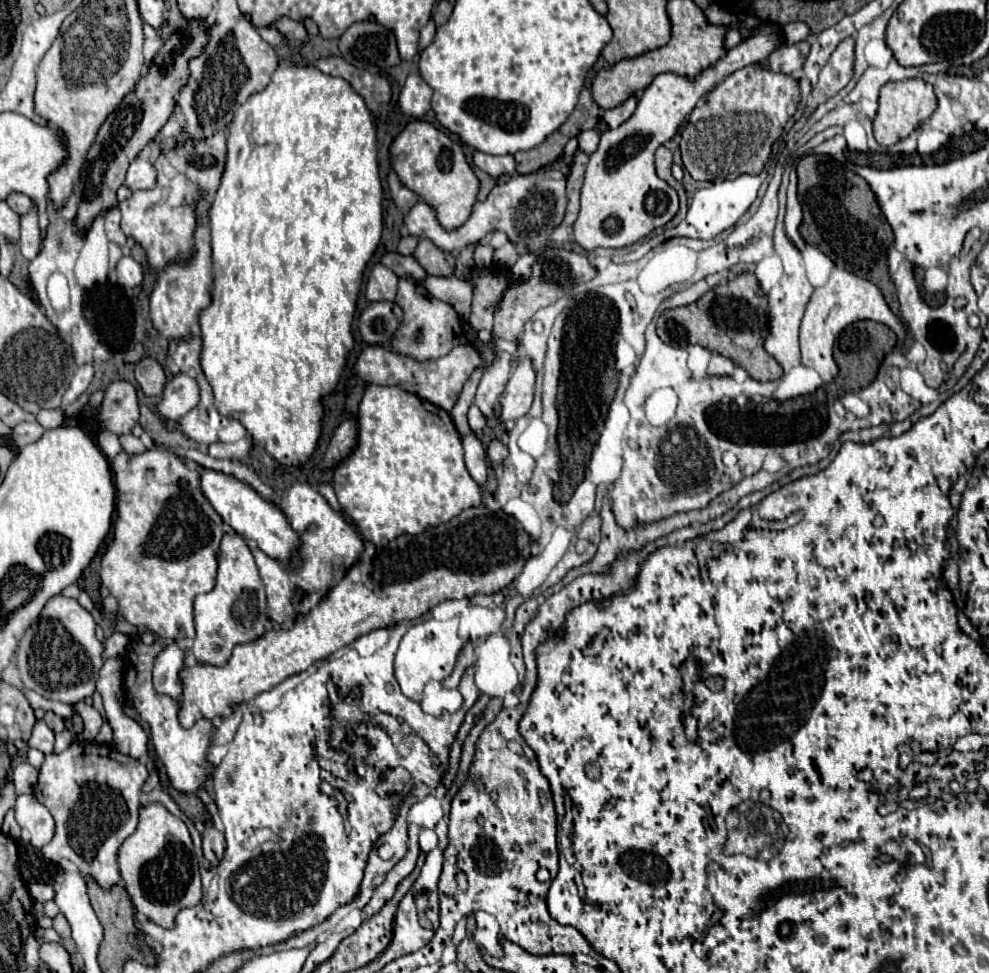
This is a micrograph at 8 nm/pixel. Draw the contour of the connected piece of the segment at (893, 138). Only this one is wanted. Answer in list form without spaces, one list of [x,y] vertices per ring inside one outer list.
[[[911,78],[911,80],[903,80],[903,82],[887,82],[881,88],[879,110],[877,110],[877,116],[873,118],[875,140],[883,146],[893,146],[899,140],[907,138],[925,120],[929,120],[935,110],[937,110],[937,98],[935,98],[933,86],[927,84],[925,80]]]

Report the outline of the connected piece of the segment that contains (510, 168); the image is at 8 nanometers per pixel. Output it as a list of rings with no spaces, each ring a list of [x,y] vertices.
[[[475,152],[473,162],[477,168],[491,174],[495,180],[501,178],[503,174],[515,174],[515,158],[509,154],[507,156],[491,156],[491,154],[483,154],[483,152]]]

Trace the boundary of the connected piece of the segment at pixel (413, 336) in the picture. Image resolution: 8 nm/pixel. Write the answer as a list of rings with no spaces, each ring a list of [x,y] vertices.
[[[399,280],[399,292],[395,302],[403,308],[405,318],[395,336],[391,338],[391,350],[399,354],[413,356],[415,360],[429,360],[429,358],[441,358],[449,354],[455,346],[463,340],[463,322],[459,314],[453,310],[453,306],[437,300],[431,296],[423,282],[417,280]]]

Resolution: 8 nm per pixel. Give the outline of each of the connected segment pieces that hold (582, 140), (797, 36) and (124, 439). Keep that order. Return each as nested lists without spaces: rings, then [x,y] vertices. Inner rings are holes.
[[[583,130],[579,136],[577,136],[577,142],[579,142],[579,150],[585,152],[585,154],[591,154],[595,152],[595,148],[599,146],[599,134],[595,130]]]
[[[803,22],[785,24],[783,26],[783,36],[785,36],[785,44],[795,44],[795,42],[807,40],[811,36],[811,28],[807,28],[807,24],[803,24]]]
[[[129,432],[129,434],[119,436],[119,442],[121,442],[123,450],[125,450],[125,452],[129,452],[129,454],[137,454],[137,452],[143,452],[143,450],[145,450],[145,444],[141,442],[141,438],[133,436],[131,432]]]

